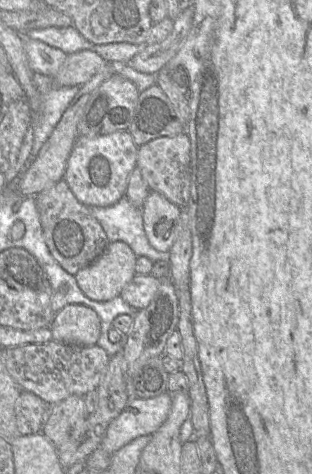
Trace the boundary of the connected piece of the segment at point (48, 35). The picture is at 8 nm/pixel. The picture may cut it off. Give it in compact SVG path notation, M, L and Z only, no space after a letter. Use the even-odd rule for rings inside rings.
M73 25L67 27L32 29L21 35L42 41L62 50L66 54L81 50L92 50L94 46L94 44L85 39Z

